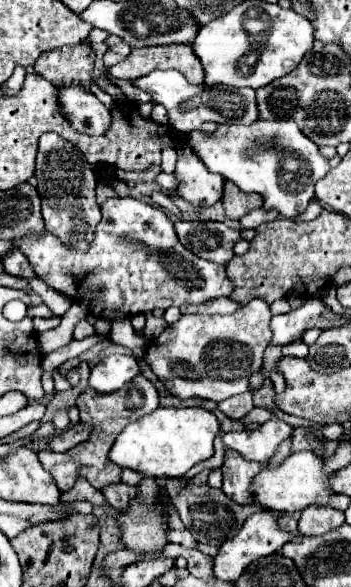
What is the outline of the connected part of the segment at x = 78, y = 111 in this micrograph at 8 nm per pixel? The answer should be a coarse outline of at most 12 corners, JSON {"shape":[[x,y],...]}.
{"shape":[[59,88],[75,130],[103,134],[111,112],[83,88]]}

